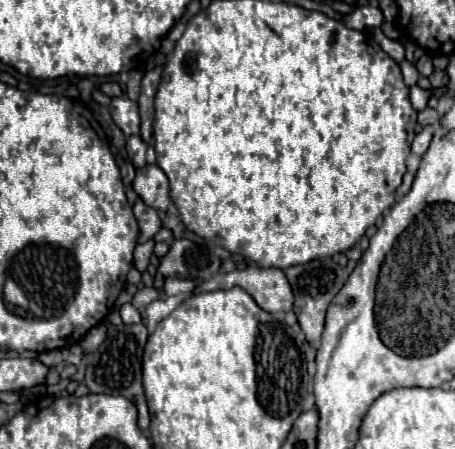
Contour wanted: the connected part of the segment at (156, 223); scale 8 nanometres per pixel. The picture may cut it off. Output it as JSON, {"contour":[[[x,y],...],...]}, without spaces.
{"contour":[[[141,200],[135,202],[133,212],[135,212],[137,224],[139,224],[139,238],[137,238],[137,242],[143,244],[143,242],[147,242],[147,240],[153,240],[153,236],[155,236],[155,234],[159,232],[159,228],[161,228],[159,212],[153,210],[151,206],[145,206],[145,202],[141,202]]]}

